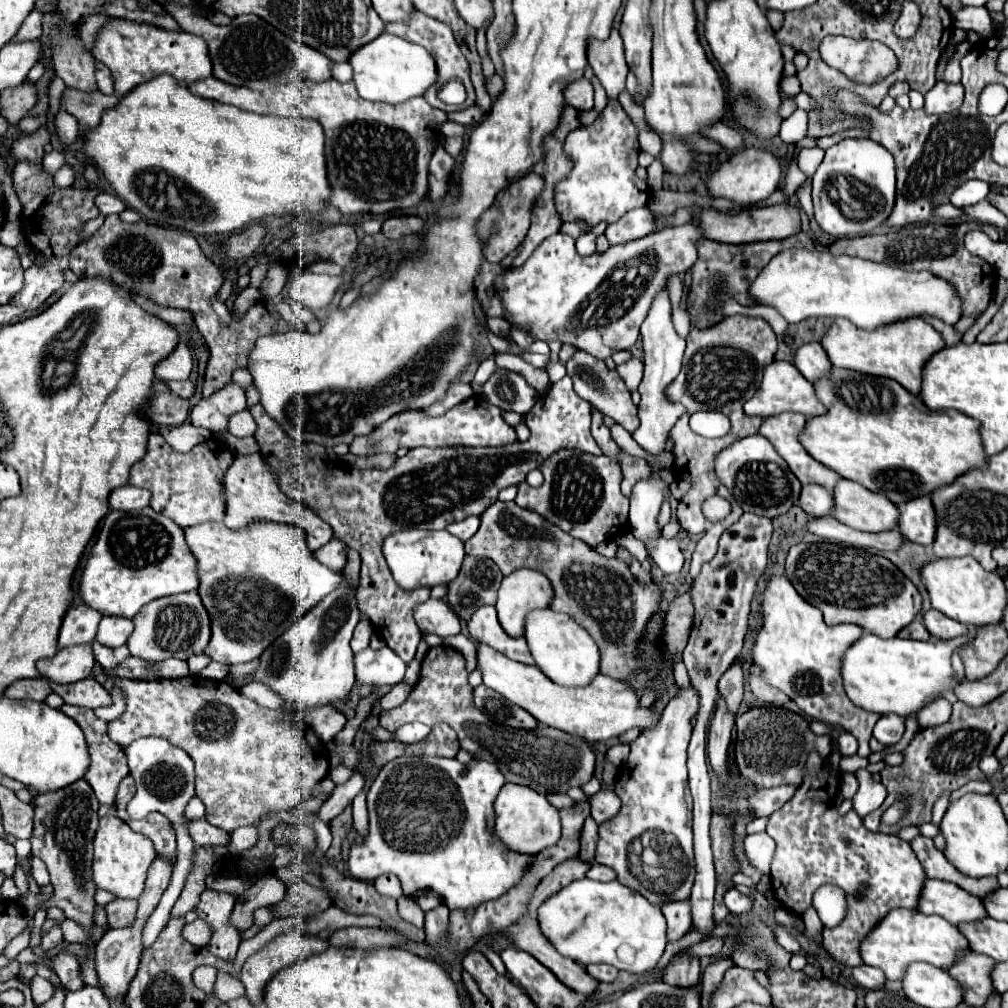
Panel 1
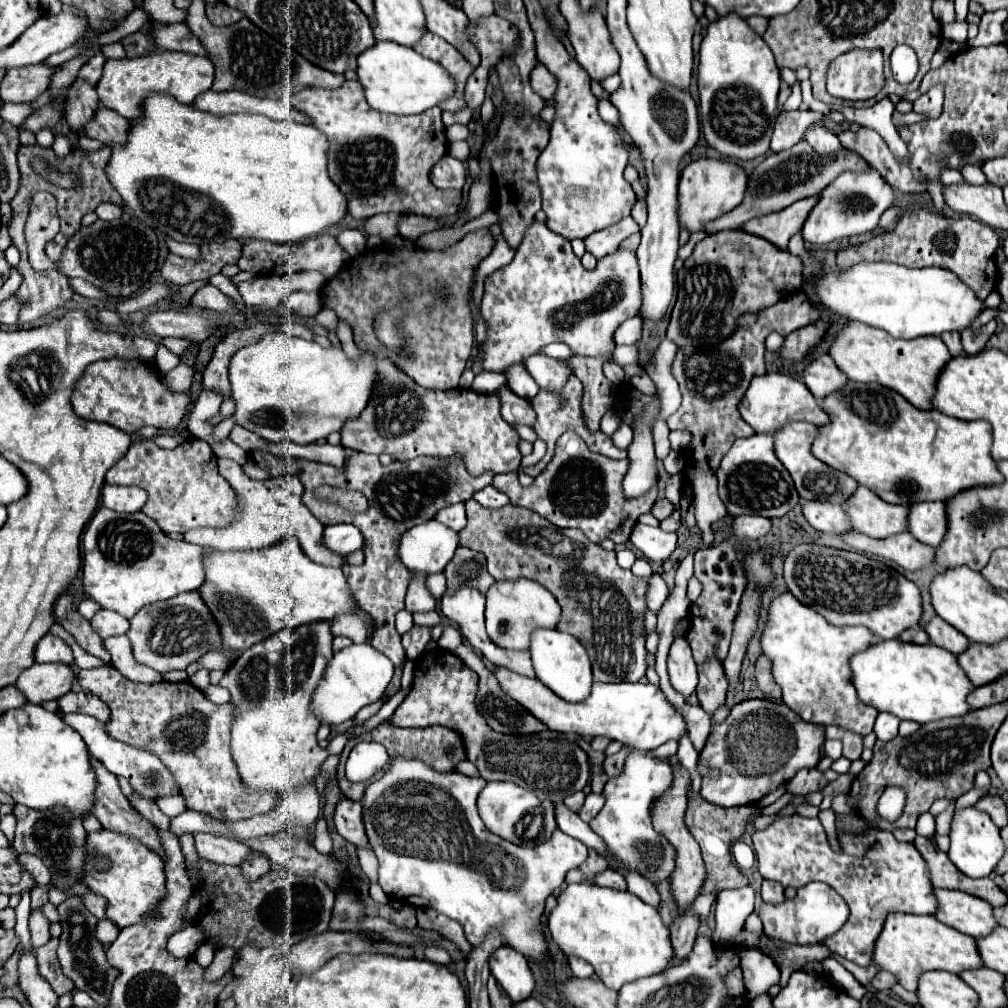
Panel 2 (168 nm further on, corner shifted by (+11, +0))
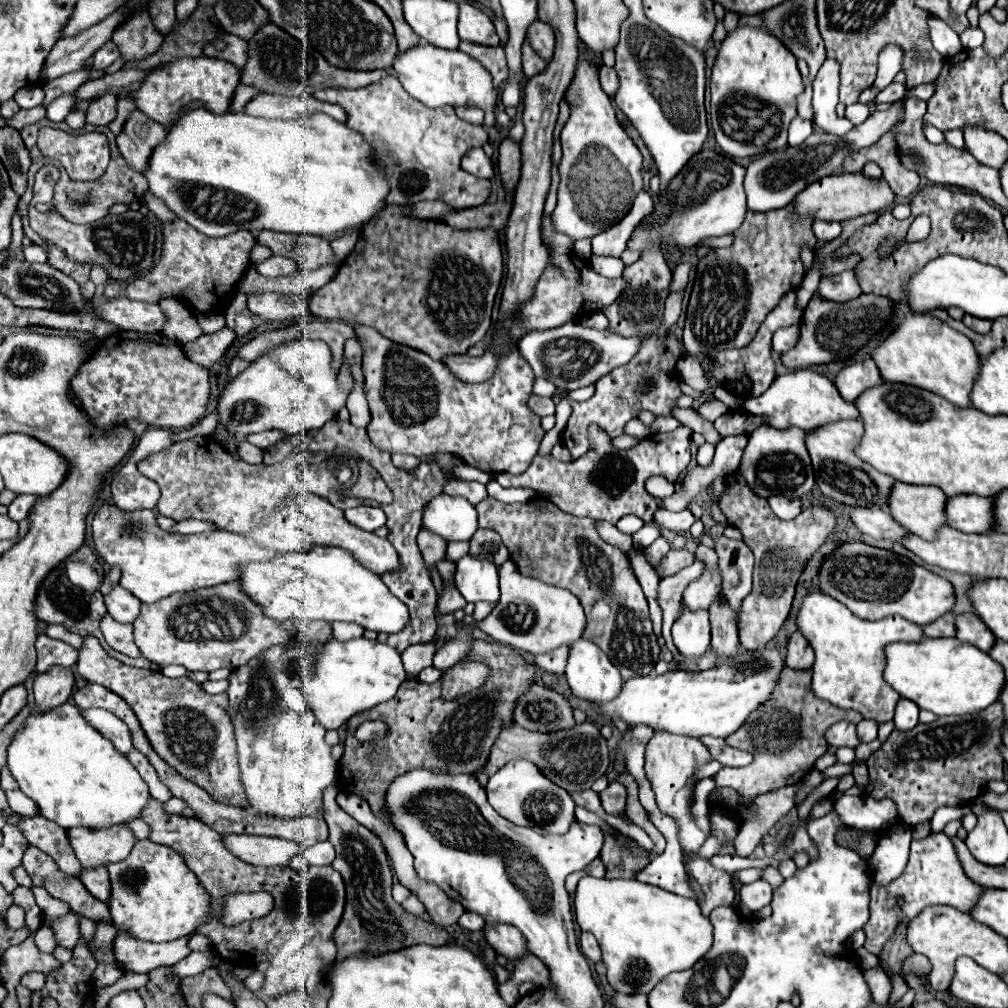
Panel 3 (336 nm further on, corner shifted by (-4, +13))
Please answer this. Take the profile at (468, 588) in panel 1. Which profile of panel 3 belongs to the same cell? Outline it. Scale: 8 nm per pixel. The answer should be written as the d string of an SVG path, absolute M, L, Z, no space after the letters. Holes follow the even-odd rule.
M478 529L470 541L470 555L482 561L490 561L496 567L504 565L508 557L508 549L504 547L500 535L490 529Z

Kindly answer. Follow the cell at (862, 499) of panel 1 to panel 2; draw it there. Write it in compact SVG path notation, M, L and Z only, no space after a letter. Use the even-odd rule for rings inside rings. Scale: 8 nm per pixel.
M859 486L857 494L847 502L845 512L857 532L871 538L889 538L907 530L909 506L887 504L869 488Z

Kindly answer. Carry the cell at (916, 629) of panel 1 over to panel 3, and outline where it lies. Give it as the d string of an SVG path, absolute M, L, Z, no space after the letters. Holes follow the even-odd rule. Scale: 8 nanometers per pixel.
M938 617L936 621L924 625L922 631L926 637L954 637L956 635L954 621L950 617Z

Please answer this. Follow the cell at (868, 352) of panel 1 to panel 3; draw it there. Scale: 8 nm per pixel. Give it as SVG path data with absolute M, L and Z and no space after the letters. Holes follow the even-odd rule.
M916 313L904 315L904 319L872 351L872 359L876 361L882 379L932 391L956 407L970 405L968 393L980 369L978 353L966 335L952 329L934 315Z

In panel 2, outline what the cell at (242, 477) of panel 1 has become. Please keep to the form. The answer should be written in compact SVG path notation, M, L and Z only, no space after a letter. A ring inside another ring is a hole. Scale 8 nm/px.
M227 458L217 460L219 474L233 486L241 502L241 514L237 522L227 528L195 528L183 534L185 542L205 546L211 550L261 550L267 546L275 546L285 538L297 538L301 550L313 560L323 566L337 566L343 568L347 564L345 556L331 552L322 543L325 526L317 520L301 502L303 484L297 476L285 474L267 480L253 480L249 478L241 466L229 462Z

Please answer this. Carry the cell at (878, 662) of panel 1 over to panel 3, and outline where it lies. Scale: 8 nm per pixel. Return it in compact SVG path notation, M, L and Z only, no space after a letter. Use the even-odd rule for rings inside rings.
M922 637L918 643L890 643L884 647L886 667L884 681L900 693L900 697L914 701L920 709L940 715L964 715L986 709L998 699L1004 687L1004 669L988 657L988 653L974 645L950 639Z

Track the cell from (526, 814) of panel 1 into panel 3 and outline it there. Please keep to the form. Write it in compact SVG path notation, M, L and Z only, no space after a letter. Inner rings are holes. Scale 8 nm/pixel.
M524 759L510 761L496 775L492 775L486 785L486 791L488 791L488 803L500 815L504 815L508 821L512 821L516 825L532 827L544 835L566 833L570 829L572 821L576 819L574 801L572 801L570 793L560 789L552 781L548 781L534 763L524 761ZM536 793L544 793L544 795L536 795Z

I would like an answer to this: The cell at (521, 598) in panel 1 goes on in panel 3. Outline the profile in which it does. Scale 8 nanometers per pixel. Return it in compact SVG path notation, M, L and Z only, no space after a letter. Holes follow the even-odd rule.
M506 561L500 567L500 593L502 599L496 609L492 609L492 613L478 623L478 627L494 641L512 649L522 649L526 653L548 653L582 637L586 627L584 609L578 597L568 589L548 585L540 579L524 577L518 573L512 561Z

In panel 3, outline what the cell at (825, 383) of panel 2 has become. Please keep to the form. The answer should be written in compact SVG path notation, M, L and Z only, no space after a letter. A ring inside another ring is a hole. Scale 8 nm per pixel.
M870 357L844 365L834 377L834 385L846 401L854 401L862 391L880 383L878 367Z

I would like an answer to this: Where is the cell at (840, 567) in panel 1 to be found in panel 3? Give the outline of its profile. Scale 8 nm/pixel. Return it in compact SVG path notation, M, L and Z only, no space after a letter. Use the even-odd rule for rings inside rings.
M858 541L840 543L826 555L816 579L824 593L844 603L860 619L900 615L916 625L928 625L954 605L954 589L946 579L912 563L908 557Z

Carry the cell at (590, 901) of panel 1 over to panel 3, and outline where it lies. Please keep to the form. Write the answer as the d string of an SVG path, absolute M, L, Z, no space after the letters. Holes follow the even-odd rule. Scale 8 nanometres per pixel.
M590 875L582 877L574 893L574 913L580 929L592 933L598 939L602 961L608 967L608 983L620 993L648 993L668 973L690 969L712 945L712 925L708 917L700 913L700 907L694 899L684 899L636 879L598 879ZM632 965L644 967L642 977L630 977Z

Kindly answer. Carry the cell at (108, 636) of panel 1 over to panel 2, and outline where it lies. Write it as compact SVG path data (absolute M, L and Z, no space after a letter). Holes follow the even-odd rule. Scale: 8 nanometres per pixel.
M99 610L93 618L91 618L91 626L95 628L95 632L101 638L109 638L109 636L117 636L117 634L125 634L129 630L129 620L113 610Z

